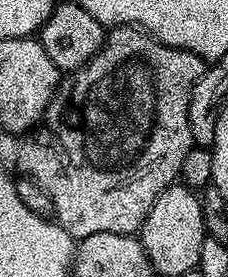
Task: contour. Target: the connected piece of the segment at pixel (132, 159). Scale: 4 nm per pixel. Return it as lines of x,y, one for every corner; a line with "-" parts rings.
113,26
99,53
75,72
76,84
72,87
72,108
68,116
54,124
52,131
37,130
31,137
19,140
20,148
16,151
19,174
46,189
53,204
58,205
59,222
67,227
73,240
79,241
94,233
136,235
154,201
179,180
182,161
186,161
186,153
194,146
188,116
190,93
205,66
205,60
194,53
167,47
139,27

